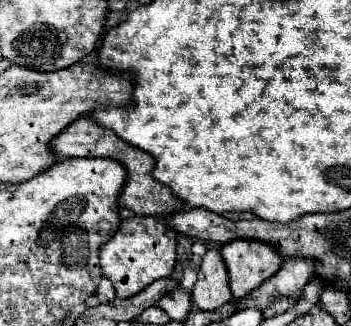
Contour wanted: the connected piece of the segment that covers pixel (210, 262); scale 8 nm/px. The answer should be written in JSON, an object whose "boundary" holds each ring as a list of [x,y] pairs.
{"boundary":[[[207,250],[199,270],[199,280],[191,290],[191,302],[199,310],[215,310],[231,300],[227,270],[221,262],[219,250]]]}

